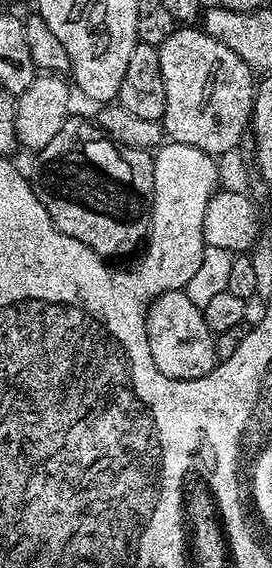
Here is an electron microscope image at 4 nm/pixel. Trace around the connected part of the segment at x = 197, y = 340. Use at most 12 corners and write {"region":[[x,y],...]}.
{"region":[[183,289],[147,309],[157,371],[200,381],[215,337]]}

